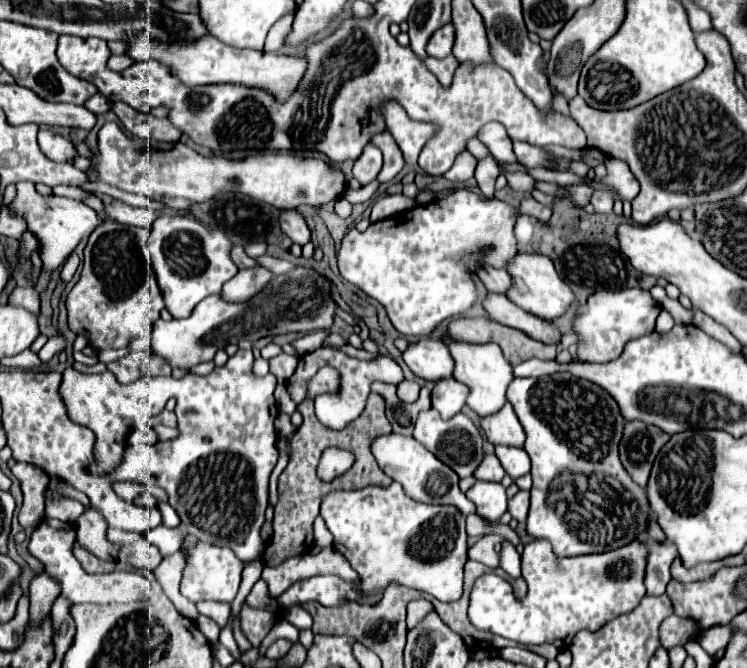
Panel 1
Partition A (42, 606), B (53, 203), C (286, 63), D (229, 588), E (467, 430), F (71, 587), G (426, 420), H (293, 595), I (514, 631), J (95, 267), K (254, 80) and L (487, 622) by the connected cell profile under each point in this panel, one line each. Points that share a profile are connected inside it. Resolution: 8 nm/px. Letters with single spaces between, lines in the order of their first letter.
A
B
C K
D
E G
F
H
I L
J

